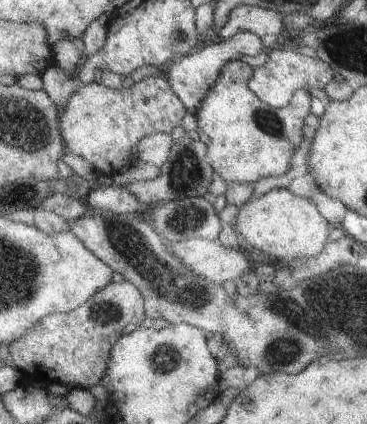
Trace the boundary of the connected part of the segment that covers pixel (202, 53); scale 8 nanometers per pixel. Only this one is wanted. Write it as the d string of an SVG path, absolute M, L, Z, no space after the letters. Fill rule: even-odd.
M242 32L234 39L201 47L196 52L193 52L193 54L173 62L171 69L168 71L168 81L173 92L176 92L177 96L184 101L188 112L195 115L199 108L201 108L203 101L207 98L209 89L220 78L220 70L228 62L237 60L241 55L259 56L261 52L268 52L263 47L261 38L255 33Z

